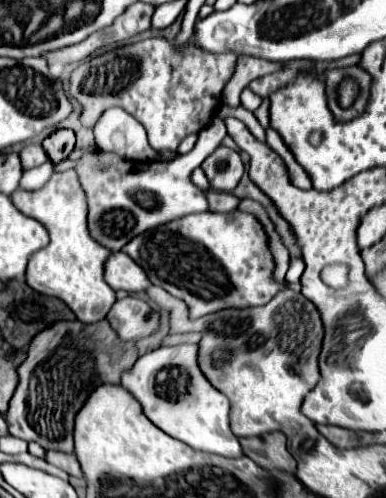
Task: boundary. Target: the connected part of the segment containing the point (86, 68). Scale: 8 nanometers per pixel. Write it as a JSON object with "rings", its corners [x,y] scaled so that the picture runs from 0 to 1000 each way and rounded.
{"rings":[[[391,76],[288,100],[267,112],[205,129],[199,141],[184,149],[179,193],[215,209],[210,249],[220,257],[241,257],[277,217],[308,213],[376,253],[391,297],[402,297],[407,305],[459,305],[459,293],[474,277],[484,277],[490,269],[516,269],[547,245],[547,237],[562,233],[573,217],[573,185],[609,149],[609,129],[609,108],[547,108],[495,88],[474,104],[459,104],[443,84],[422,76]]]}

